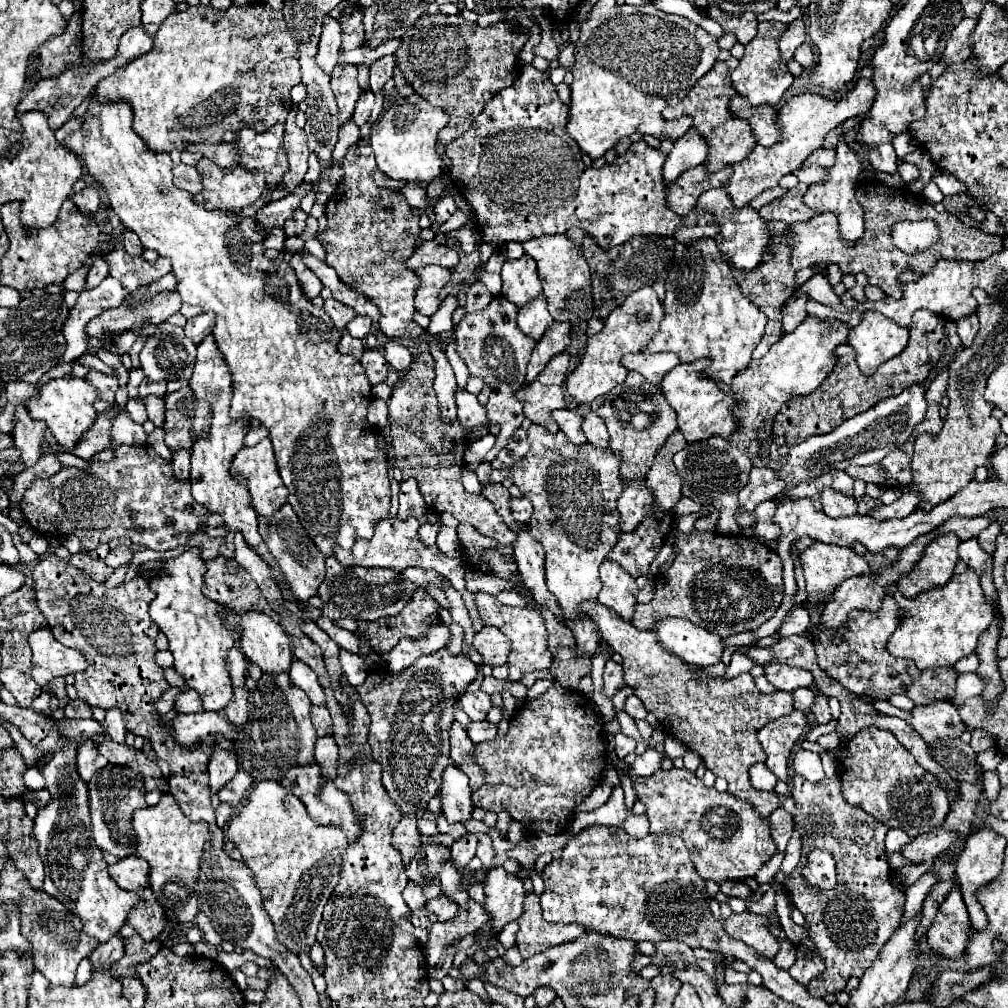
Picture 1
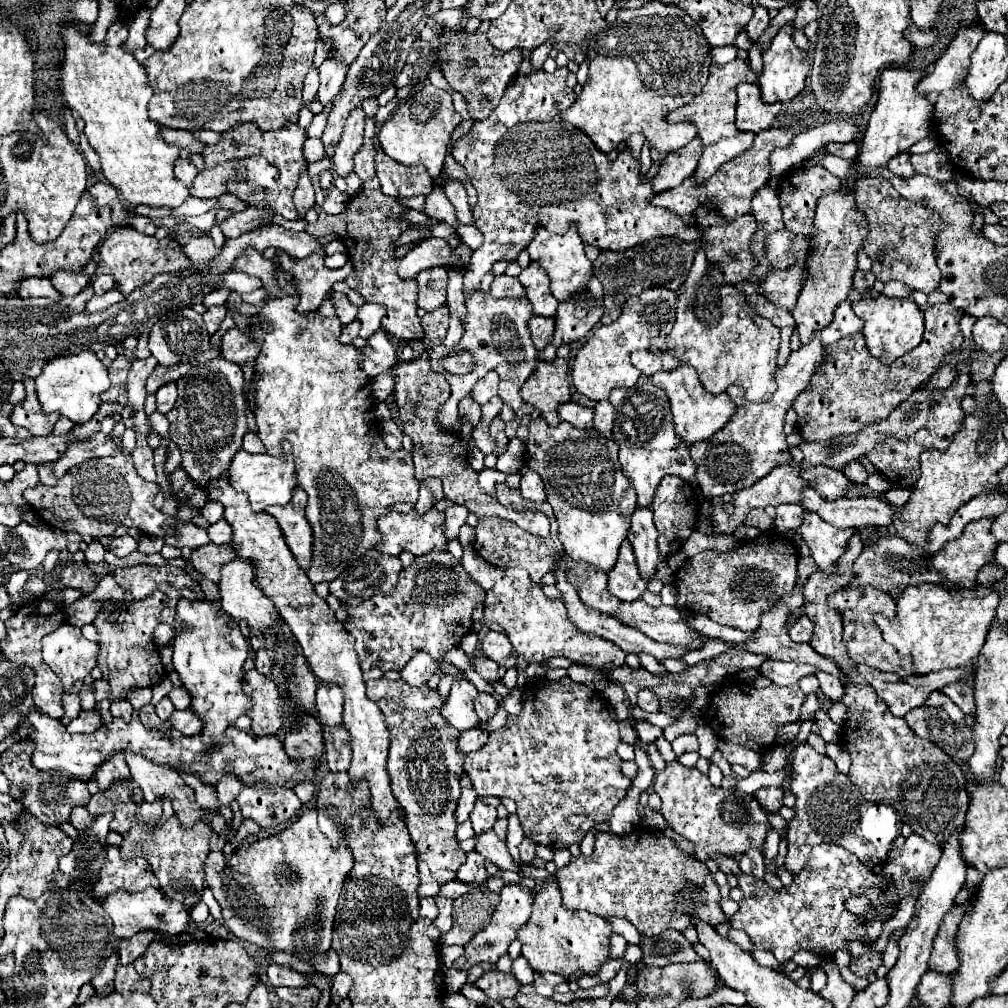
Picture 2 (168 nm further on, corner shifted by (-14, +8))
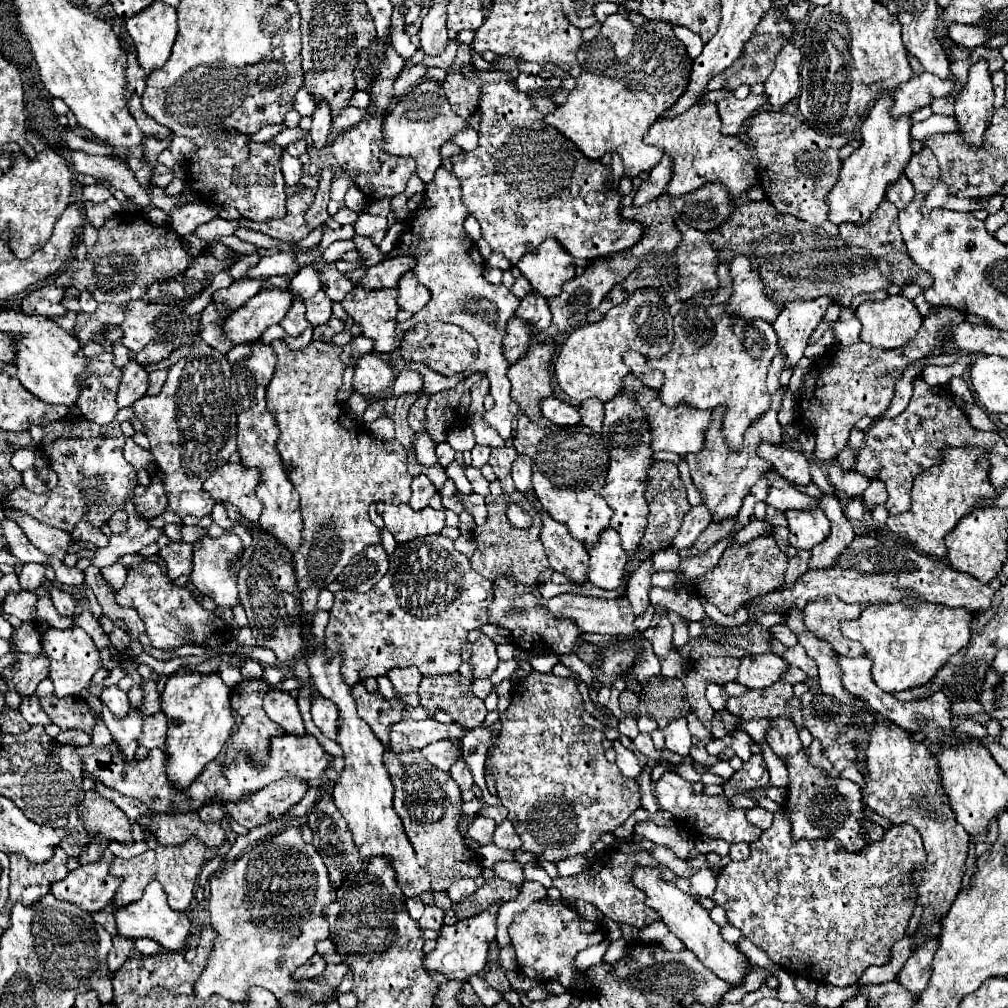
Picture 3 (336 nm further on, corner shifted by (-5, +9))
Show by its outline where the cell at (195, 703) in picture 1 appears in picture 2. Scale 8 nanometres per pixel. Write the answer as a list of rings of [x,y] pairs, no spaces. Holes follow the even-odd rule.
[[[172,688],[172,690],[168,692],[168,698],[172,700],[172,704],[174,704],[176,710],[186,710],[188,704],[190,704],[188,692],[184,692],[184,688]]]

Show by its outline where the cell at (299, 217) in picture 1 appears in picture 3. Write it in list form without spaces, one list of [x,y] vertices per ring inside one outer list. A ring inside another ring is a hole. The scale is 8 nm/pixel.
[[[289,153],[281,155],[281,169],[283,169],[283,177],[287,187],[295,187],[301,181],[303,175],[303,165],[297,157],[291,157]]]

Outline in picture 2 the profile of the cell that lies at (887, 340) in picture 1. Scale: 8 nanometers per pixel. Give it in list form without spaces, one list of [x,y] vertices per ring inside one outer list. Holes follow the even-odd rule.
[[[880,294],[876,300],[856,302],[856,304],[852,304],[852,308],[854,308],[856,316],[860,316],[864,320],[862,334],[864,334],[868,352],[884,364],[894,362],[896,358],[904,356],[906,352],[910,352],[912,348],[916,348],[922,342],[924,314],[912,298],[886,298]]]

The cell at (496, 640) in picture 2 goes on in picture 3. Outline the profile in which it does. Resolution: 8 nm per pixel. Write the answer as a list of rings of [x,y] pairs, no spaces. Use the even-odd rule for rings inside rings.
[[[479,635],[479,639],[473,643],[473,655],[471,655],[471,671],[473,677],[491,677],[493,671],[497,669],[499,657],[497,657],[497,645],[487,637],[487,635]]]

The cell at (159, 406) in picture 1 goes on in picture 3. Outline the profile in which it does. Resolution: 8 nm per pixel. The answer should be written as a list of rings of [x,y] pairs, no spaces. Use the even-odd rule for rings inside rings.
[[[167,369],[151,371],[149,373],[149,389],[147,389],[147,395],[159,395],[159,391],[163,389],[163,383],[165,381],[167,381]]]

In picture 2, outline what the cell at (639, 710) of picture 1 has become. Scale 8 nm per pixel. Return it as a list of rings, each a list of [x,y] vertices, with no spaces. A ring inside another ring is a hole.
[[[640,690],[638,694],[638,706],[644,710],[644,712],[658,712],[658,700],[656,700],[656,694],[652,690]]]

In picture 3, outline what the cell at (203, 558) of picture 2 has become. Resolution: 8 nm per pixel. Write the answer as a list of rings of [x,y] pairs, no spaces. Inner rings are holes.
[[[169,543],[159,551],[167,565],[169,579],[177,579],[181,575],[191,575],[191,555],[195,543]]]

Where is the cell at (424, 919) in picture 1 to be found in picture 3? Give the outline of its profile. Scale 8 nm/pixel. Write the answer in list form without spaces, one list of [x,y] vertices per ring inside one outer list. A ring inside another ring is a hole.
[[[413,897],[413,899],[405,899],[405,905],[407,905],[407,911],[409,911],[411,919],[419,919],[419,917],[423,915],[423,909],[425,909],[425,905],[423,905],[421,897]]]

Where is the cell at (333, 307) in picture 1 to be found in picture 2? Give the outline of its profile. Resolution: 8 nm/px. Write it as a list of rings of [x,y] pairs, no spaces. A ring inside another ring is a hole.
[[[332,292],[332,304],[334,304],[334,308],[336,308],[338,320],[340,320],[344,326],[350,324],[350,322],[356,318],[358,308],[350,304],[350,300],[348,300],[346,294],[342,294],[342,292]]]

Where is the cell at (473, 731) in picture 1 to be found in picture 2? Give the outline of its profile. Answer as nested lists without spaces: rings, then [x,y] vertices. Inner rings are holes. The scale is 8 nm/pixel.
[[[470,728],[470,730],[464,730],[458,738],[458,748],[460,752],[466,756],[470,752],[476,752],[480,750],[484,744],[486,744],[486,738],[488,734],[486,732],[480,732],[480,728]]]

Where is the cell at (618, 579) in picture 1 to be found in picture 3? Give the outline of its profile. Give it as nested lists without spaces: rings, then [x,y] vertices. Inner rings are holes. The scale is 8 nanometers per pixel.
[[[607,529],[601,533],[599,543],[589,547],[589,581],[595,587],[617,591],[623,585],[627,555],[621,547],[619,533],[615,529]]]

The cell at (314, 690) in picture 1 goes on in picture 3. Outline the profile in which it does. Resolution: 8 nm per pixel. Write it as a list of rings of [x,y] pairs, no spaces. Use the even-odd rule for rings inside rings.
[[[315,697],[311,703],[311,715],[313,715],[313,723],[323,731],[323,735],[335,739],[337,717],[339,717],[335,703],[329,703],[323,697]]]

